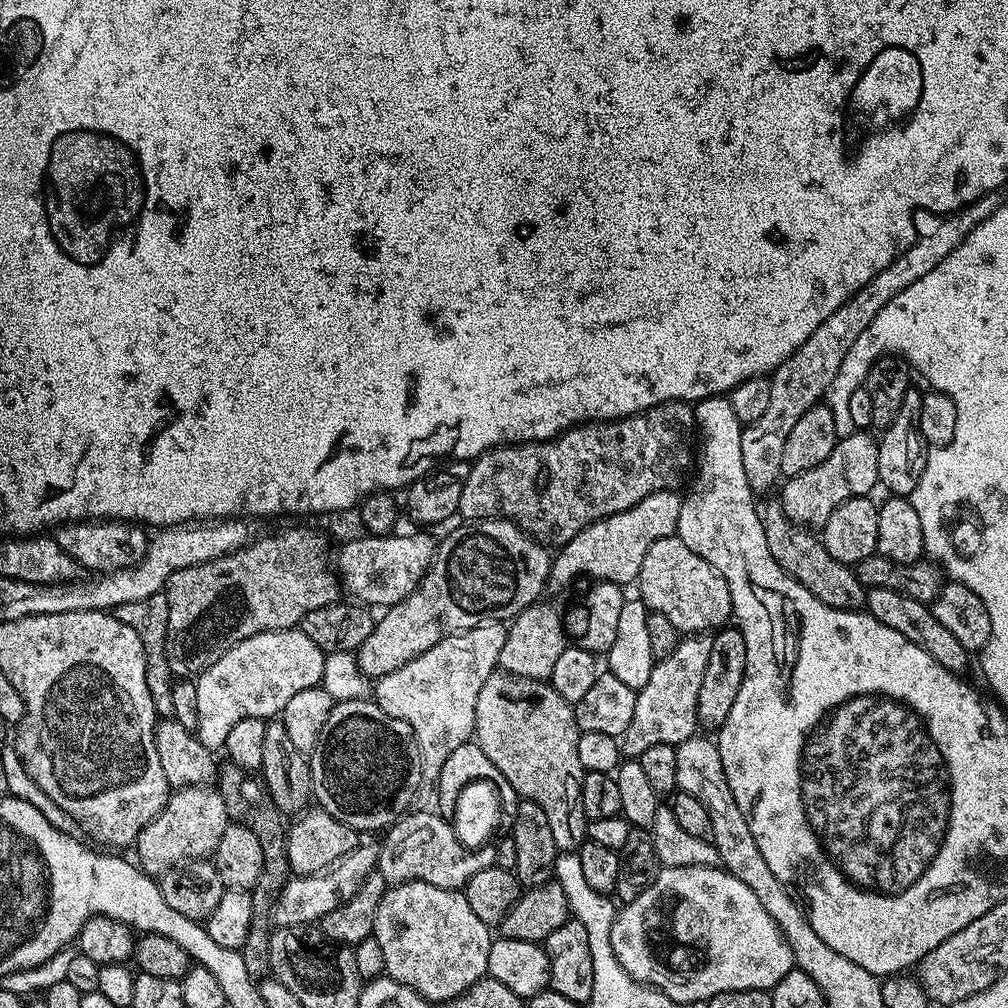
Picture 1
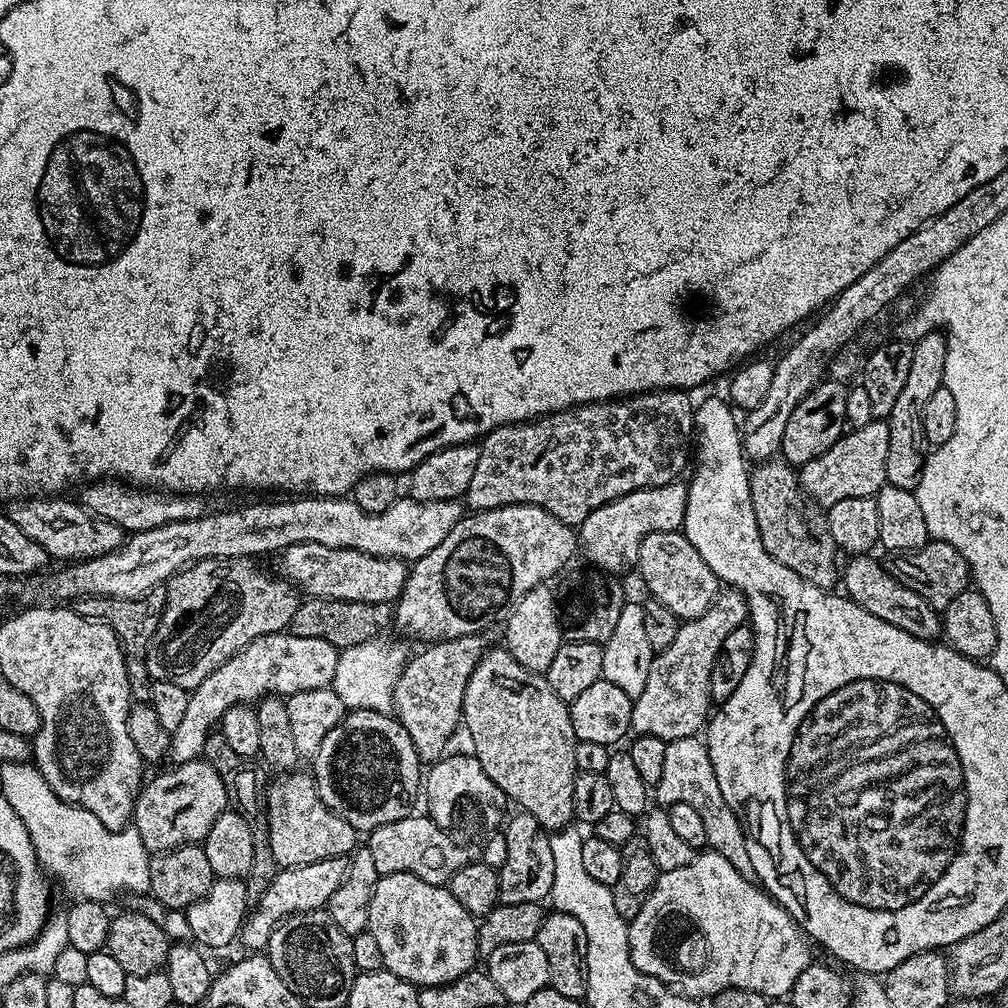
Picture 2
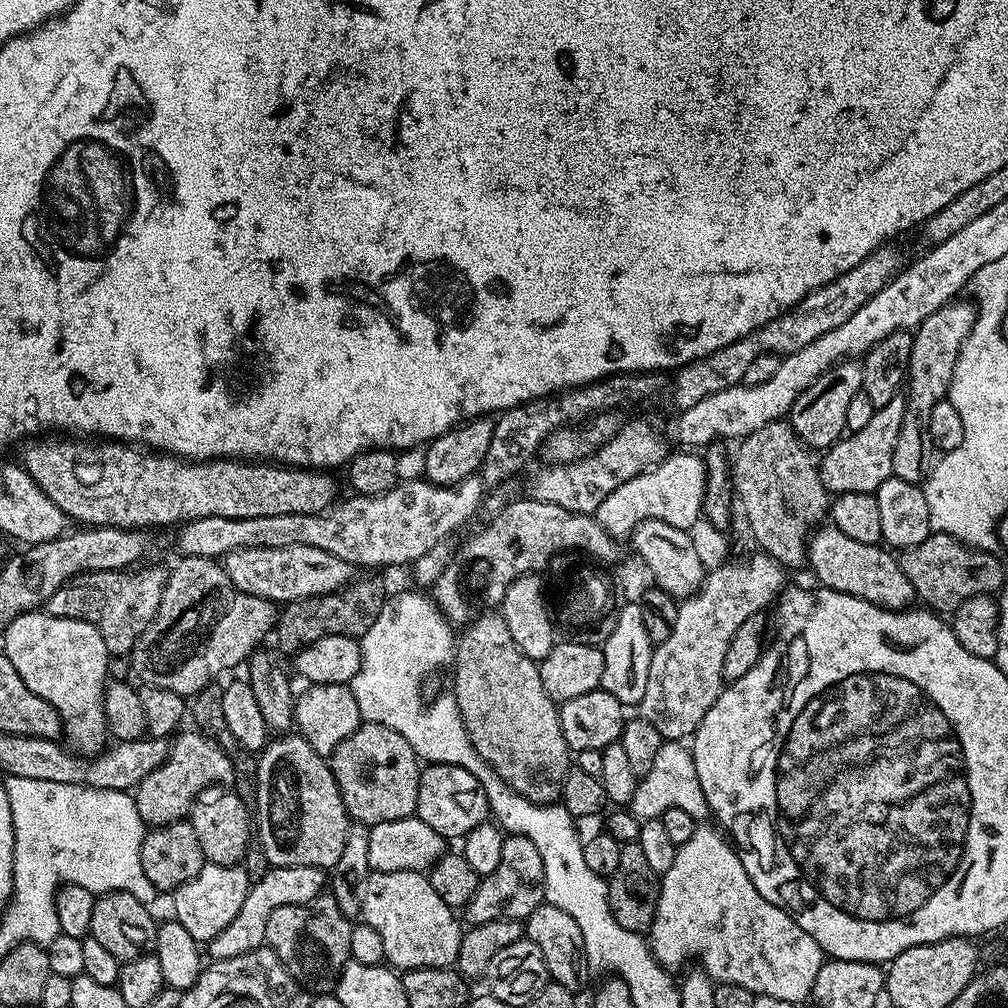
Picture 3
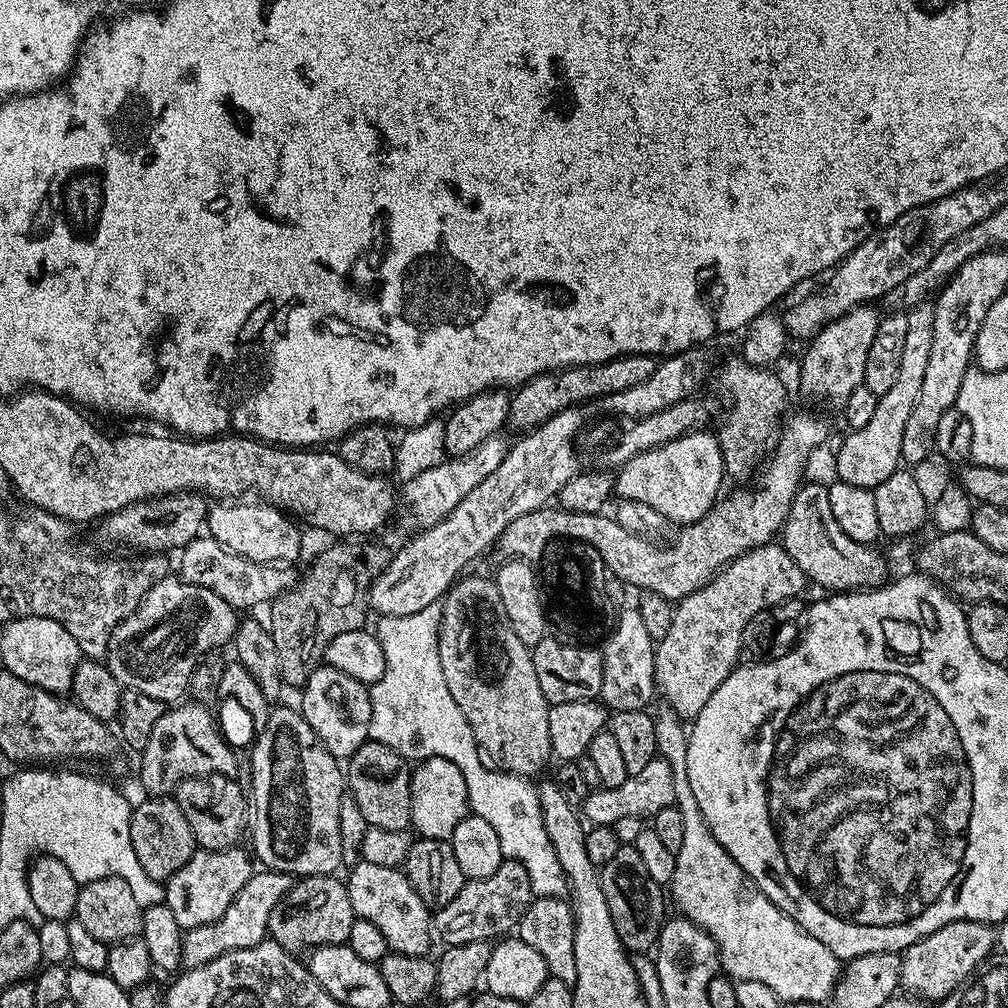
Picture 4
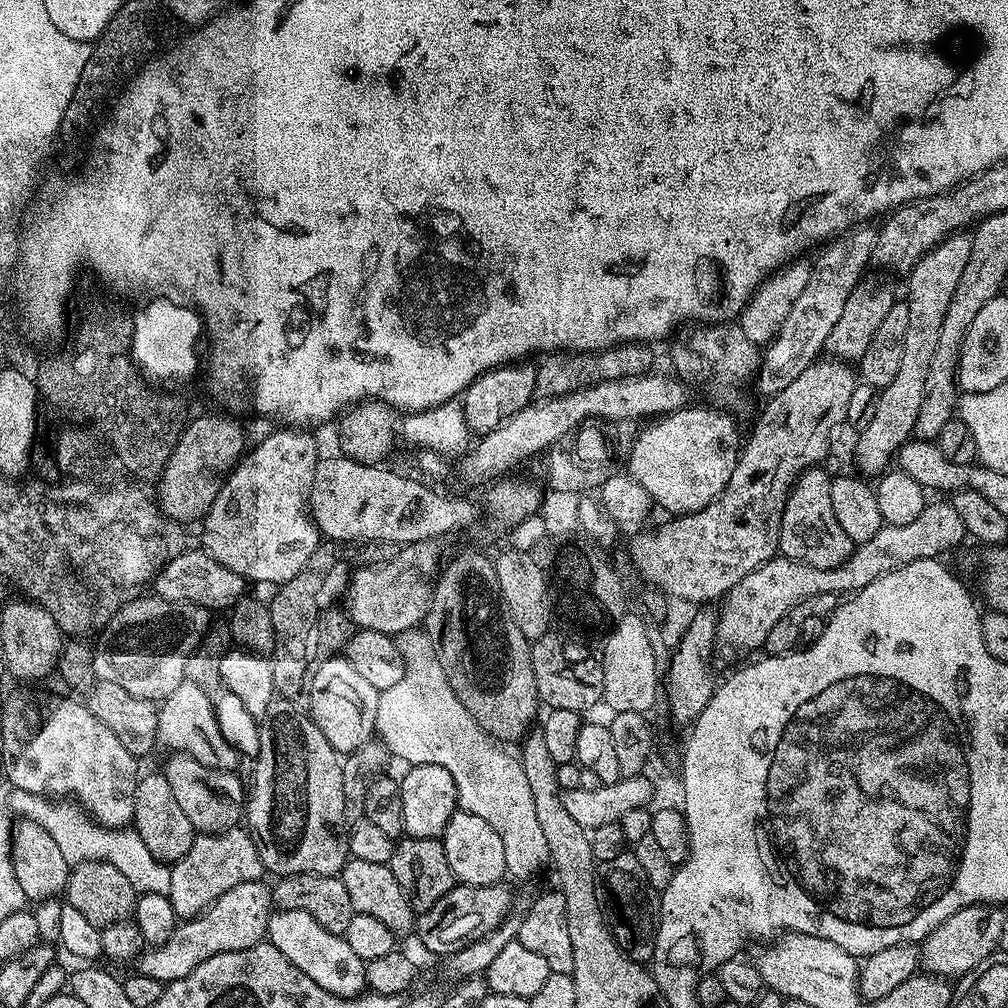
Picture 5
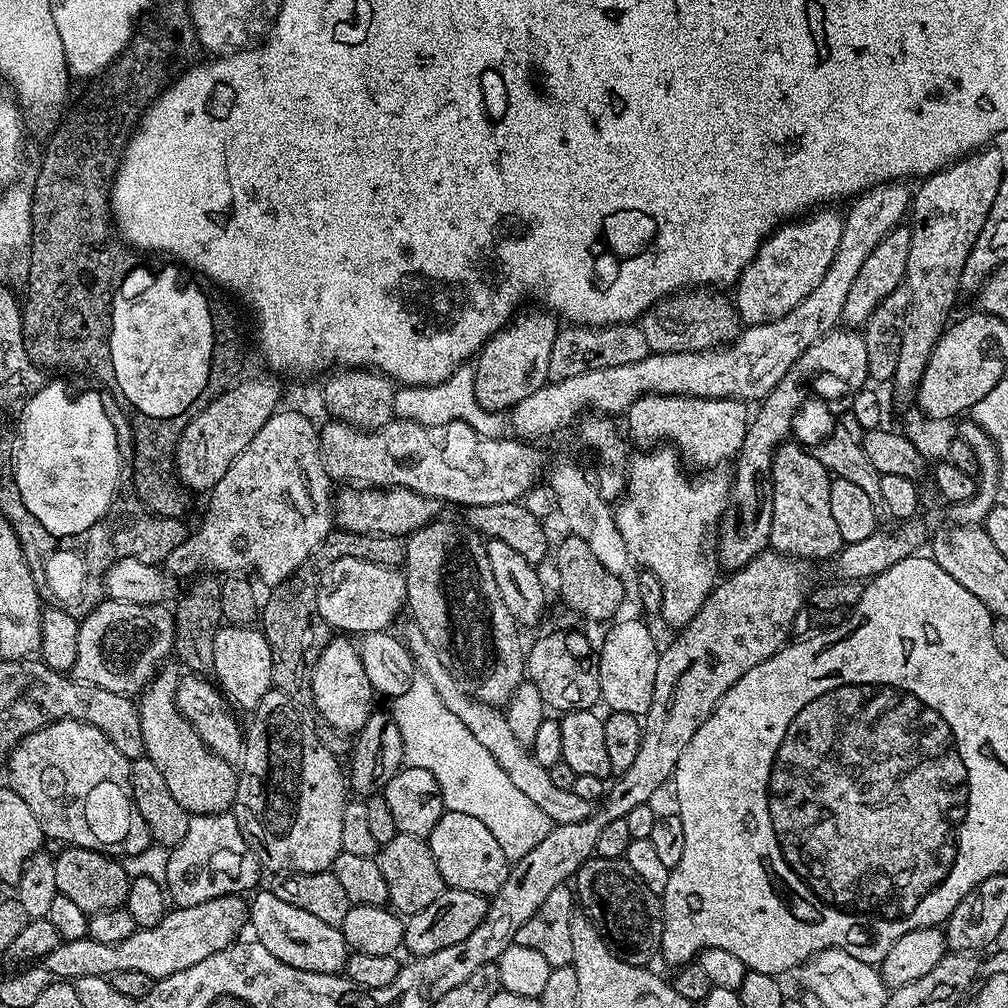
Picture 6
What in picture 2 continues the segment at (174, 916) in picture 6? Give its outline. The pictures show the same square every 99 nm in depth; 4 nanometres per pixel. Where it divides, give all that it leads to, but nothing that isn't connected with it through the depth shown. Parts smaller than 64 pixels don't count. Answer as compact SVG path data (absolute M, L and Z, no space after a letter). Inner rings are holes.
M342 856L326 858L322 862L310 862L306 866L280 868L260 900L251 905L244 925L240 928L239 943L244 943L248 947L247 951L252 954L267 949L270 934L287 916L296 912L327 909L330 897L334 895L334 890L338 890L338 886L342 886L347 872L348 860Z

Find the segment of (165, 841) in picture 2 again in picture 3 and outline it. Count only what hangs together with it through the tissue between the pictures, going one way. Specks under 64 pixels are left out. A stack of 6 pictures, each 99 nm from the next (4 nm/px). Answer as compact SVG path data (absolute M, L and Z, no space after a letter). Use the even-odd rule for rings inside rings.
M199 730L191 731L181 731L175 737L176 744L174 740L162 766L146 774L146 778L142 778L142 782L134 789L138 812L145 825L163 826L183 820L191 813L192 803L198 798L198 794L202 794L202 790L233 783L235 770L227 754L217 746L212 737L205 736Z

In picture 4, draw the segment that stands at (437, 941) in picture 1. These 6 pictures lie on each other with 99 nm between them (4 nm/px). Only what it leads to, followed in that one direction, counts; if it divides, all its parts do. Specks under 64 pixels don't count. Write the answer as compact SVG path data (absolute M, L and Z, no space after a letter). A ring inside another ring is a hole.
M360 860L347 869L346 883L350 894L350 906L354 914L366 922L374 922L378 931L384 935L389 949L393 952L401 952L407 956L422 956L429 950L428 943L434 940L434 920L430 915L428 905L418 898L414 886L410 886L407 876L400 868L387 868L386 866L374 866L374 862Z

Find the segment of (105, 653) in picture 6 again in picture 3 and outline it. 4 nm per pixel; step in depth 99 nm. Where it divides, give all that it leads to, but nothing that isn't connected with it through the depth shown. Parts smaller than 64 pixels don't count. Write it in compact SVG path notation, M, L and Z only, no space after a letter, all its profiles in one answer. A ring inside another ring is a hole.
M180 556L177 561L176 565L171 565L168 573L158 614L154 614L150 626L146 626L146 630L142 630L134 642L130 668L141 685L149 684L191 698L203 688L209 687L215 681L212 679L222 675L227 668L236 668L239 664L241 667L263 645L260 643L264 635L267 632L269 635L275 629L278 608L271 600L239 592L230 582L223 563L211 556Z

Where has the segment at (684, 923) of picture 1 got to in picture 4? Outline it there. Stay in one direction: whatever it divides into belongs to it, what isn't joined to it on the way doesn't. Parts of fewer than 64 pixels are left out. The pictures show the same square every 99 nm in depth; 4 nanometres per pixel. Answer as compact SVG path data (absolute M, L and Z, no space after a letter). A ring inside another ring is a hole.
M660 708L654 716L656 749L672 770L676 804L686 822L682 850L675 852L676 865L670 885L671 899L673 896L680 907L679 915L685 920L693 920L711 936L720 950L719 967L733 981L763 982L784 1002L809 1000L823 1005L827 996L829 999L835 993L836 981L842 971L841 961L822 946L818 938L799 928L763 892L753 890L738 862L716 841L690 790L686 774L687 729L672 708Z

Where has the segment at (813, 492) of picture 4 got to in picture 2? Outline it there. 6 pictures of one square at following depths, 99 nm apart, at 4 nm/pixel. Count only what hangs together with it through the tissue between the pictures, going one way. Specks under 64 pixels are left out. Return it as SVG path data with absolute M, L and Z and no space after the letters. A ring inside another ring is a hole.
M871 555L852 556L849 564L842 568L842 588L848 599L852 600L866 614L874 614L882 622L890 626L898 626L898 630L906 630L906 634L914 634L914 638L922 638L933 642L939 641L942 636L942 616L937 609L922 598L922 594L914 594L889 574L887 567L876 560L871 560Z

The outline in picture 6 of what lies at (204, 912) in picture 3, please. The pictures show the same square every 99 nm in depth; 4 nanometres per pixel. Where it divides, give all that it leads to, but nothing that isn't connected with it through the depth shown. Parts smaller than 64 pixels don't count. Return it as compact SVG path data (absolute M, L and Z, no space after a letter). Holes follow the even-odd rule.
M231 811L192 816L186 826L186 838L169 851L166 895L175 907L185 908L198 906L198 902L210 902L210 898L219 896L248 894L257 887L260 872L260 857L246 842Z

